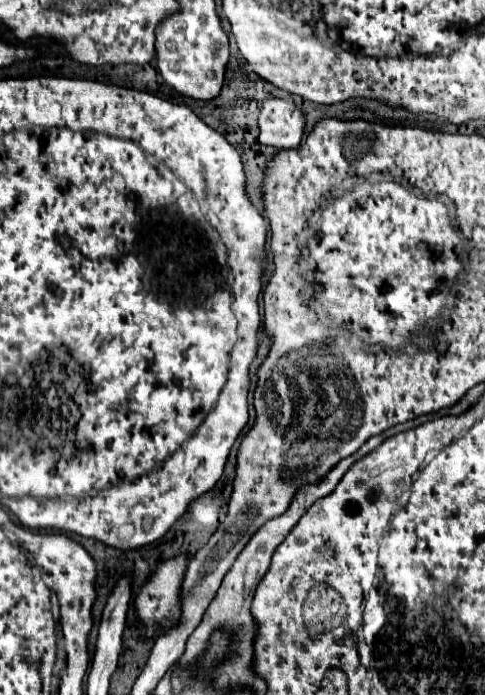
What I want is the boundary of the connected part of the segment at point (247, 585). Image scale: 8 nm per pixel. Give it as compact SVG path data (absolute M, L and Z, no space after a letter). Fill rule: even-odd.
M381 432L381 434L373 436L373 438L369 438L369 442L365 442L365 446L363 446L361 450L357 450L355 454L351 454L349 458L343 458L337 466L333 466L333 470L329 470L329 474L325 474L325 478L321 478L319 484L313 484L313 486L299 486L297 492L295 492L295 496L293 496L291 506L287 508L287 512L281 514L281 516L275 516L273 520L267 520L267 522L251 536L249 544L243 548L243 552L237 556L235 564L231 566L231 570L229 570L227 576L223 578L223 584L221 584L221 588L219 588L215 600L209 604L209 608L207 608L207 612L205 612L201 624L199 624L199 626L195 628L195 632L189 636L185 654L183 654L181 660L179 660L181 666L189 666L193 660L197 660L197 658L201 658L201 654L205 654L205 646L209 646L209 638L211 638L213 630L221 630L221 632L227 632L227 634L231 636L233 654L235 654L237 658L241 658L241 654L243 654L245 658L253 656L253 642L251 642L251 636L255 636L255 626L257 626L257 624L255 624L255 620L253 620L253 616L251 616L251 612L249 612L249 606L251 606L251 600L253 600L253 594L255 594L255 588L257 588L259 580L265 576L265 572L267 572L269 566L271 566L271 556L273 556L275 548L287 538L287 534L293 530L293 526L299 522L299 518L309 510L309 506L311 506L313 502L317 502L321 496L331 494L331 492L335 490L337 482L341 480L341 476L347 472L347 468L349 468L355 460L359 460L359 458L363 458L365 454L373 452L385 438L387 438L385 432Z

